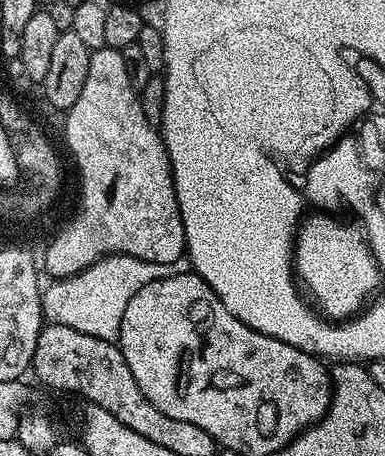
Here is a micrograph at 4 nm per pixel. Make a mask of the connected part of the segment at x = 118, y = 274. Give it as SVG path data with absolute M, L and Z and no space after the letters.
M109 254L75 276L53 282L42 293L42 315L52 324L67 325L100 340L120 337L123 311L127 303L150 280L133 280L133 256Z

